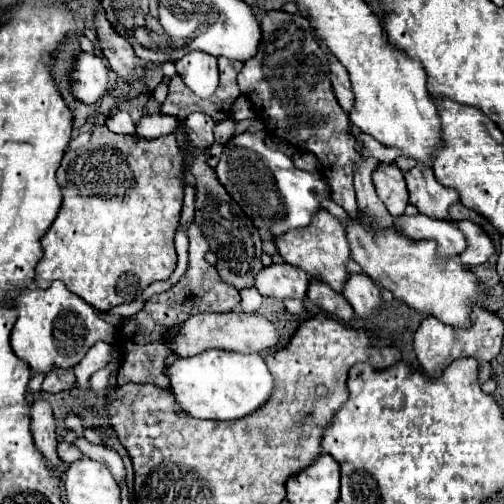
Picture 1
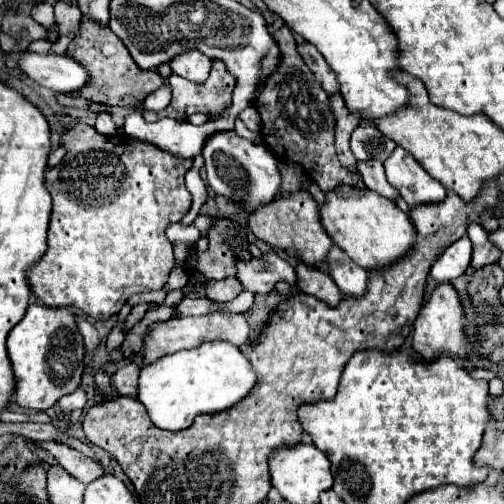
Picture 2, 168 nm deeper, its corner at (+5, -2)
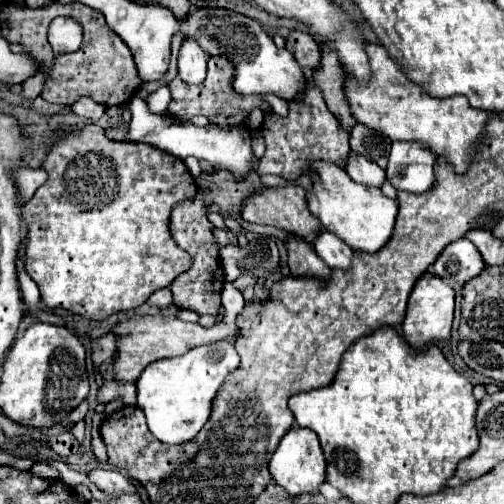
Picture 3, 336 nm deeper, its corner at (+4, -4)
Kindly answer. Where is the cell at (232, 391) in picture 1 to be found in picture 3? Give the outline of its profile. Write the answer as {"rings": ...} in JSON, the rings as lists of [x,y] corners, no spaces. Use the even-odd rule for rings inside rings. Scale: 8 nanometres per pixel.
{"rings":[[[220,340],[188,350],[184,356],[156,360],[144,368],[136,380],[136,404],[144,410],[150,432],[166,444],[184,444],[192,440],[208,422],[212,402],[226,376],[240,364],[232,342]]]}

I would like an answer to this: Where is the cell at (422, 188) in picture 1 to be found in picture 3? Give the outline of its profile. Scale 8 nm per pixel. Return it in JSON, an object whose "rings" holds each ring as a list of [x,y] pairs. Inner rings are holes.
{"rings":[[[392,142],[390,160],[386,168],[388,182],[396,190],[426,192],[434,184],[434,160],[430,150],[424,150],[420,142]]]}

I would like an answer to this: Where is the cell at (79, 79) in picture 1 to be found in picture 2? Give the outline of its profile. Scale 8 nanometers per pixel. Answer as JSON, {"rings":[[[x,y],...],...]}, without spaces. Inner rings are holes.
{"rings":[[[23,52],[19,68],[37,84],[59,94],[77,94],[89,80],[87,68],[65,54]]]}

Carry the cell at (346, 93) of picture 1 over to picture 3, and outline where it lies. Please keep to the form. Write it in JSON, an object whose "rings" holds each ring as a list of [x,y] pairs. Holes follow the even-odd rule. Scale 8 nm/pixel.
{"rings":[[[292,30],[286,38],[286,48],[294,54],[296,62],[306,70],[312,70],[320,62],[320,46],[316,46],[314,38],[308,32]]]}

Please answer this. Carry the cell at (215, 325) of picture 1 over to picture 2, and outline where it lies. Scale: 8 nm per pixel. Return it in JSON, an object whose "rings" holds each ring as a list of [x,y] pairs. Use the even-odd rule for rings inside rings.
{"rings":[[[213,312],[207,316],[187,316],[187,318],[177,316],[167,322],[157,322],[151,326],[149,334],[145,336],[145,348],[143,348],[145,364],[151,364],[151,362],[155,362],[163,356],[175,354],[179,350],[197,348],[199,344],[209,342],[209,340],[225,340],[225,342],[231,342],[241,348],[241,346],[249,344],[249,340],[251,340],[251,326],[247,324],[243,314],[227,314],[227,312]]]}

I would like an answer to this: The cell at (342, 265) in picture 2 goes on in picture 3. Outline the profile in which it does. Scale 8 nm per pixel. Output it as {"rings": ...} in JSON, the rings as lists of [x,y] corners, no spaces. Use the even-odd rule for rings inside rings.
{"rings":[[[320,230],[320,238],[316,238],[314,242],[314,250],[330,268],[348,270],[352,264],[350,246],[346,242],[340,242],[340,238],[336,238],[332,232]]]}

